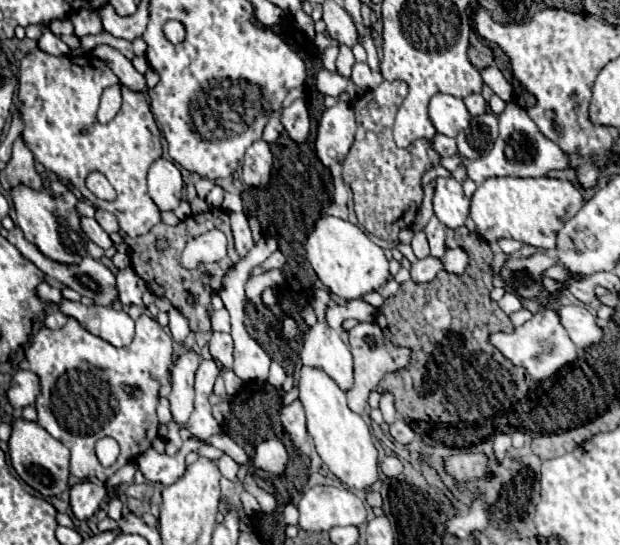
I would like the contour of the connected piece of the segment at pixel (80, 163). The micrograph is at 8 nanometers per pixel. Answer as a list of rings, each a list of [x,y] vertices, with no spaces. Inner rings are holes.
[[[34,48],[20,62],[18,100],[22,102],[20,110],[26,124],[22,138],[26,138],[26,144],[34,152],[36,160],[46,166],[46,170],[58,174],[60,178],[70,180],[84,194],[84,198],[88,198],[96,208],[116,214],[120,230],[134,238],[140,234],[148,234],[150,228],[160,222],[160,210],[154,206],[152,198],[146,192],[146,172],[150,164],[162,156],[162,136],[151,113],[146,92],[134,92],[126,86],[122,86],[120,112],[106,124],[90,122],[90,120],[96,120],[98,100],[104,88],[112,84],[120,84],[120,80],[104,62],[98,62],[98,58],[94,58],[92,54],[90,56],[52,56],[40,48]],[[90,172],[100,172],[108,178],[108,182],[114,186],[118,194],[114,202],[104,202],[96,196],[86,196],[86,176]]]

